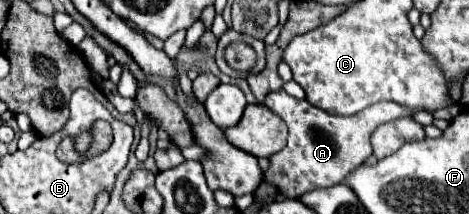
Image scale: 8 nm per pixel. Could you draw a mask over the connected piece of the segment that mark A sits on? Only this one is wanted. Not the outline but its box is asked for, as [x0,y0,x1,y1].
[264,90,420,198]

